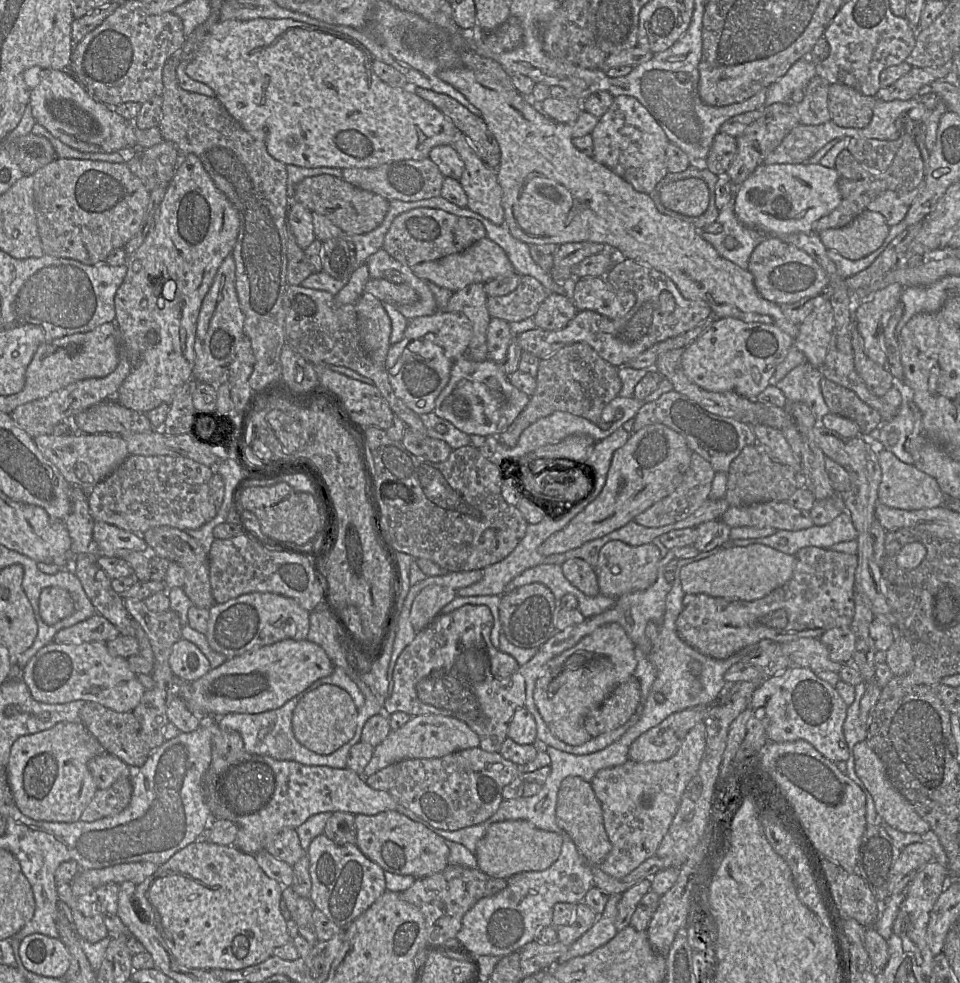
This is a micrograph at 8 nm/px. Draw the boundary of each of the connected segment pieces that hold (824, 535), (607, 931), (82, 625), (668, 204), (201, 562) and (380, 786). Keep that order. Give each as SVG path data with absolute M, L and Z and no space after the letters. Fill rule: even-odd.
M844 511L824 526L813 525L810 528L798 531L777 530L773 535L765 538L733 540L720 547L723 549L760 544L788 555L794 555L805 547L813 546L829 549L834 544L856 540L857 536L858 533L850 514ZM781 538L786 539L786 543L783 545L779 544Z
M612 894L609 896L604 911L597 917L594 925L568 947L567 951L558 959L557 964L563 964L575 957L590 954L615 937L618 933L615 919L621 895Z
M95 614L56 633L54 643L108 642L120 635L119 630L105 617Z
M694 177L664 185L659 195L664 207L689 217L704 214L710 202L710 191L706 182Z
M169 526L150 528L142 536L150 546L150 557L158 556L166 558L171 562L181 565L185 569L186 575L183 589L194 606L210 609L216 603L210 583L209 558L195 538L183 530Z
M476 747L441 758L402 760L367 777L366 783L373 789L388 792L400 805L412 811L434 828L457 831L478 825L495 814L503 801L503 788L519 775L520 767L503 758L499 752L487 752Z

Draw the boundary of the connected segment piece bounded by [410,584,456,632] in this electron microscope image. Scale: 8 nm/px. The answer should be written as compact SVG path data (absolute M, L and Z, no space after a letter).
M429 585L415 597L411 611L410 622L416 632L428 626L441 609L456 597L456 590L442 585Z

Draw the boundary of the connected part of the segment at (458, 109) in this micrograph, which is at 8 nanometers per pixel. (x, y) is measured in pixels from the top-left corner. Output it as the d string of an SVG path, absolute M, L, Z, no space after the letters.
M410 87L421 98L431 102L468 138L479 158L486 166L497 170L500 148L493 134L480 116L472 114L448 95L421 87Z

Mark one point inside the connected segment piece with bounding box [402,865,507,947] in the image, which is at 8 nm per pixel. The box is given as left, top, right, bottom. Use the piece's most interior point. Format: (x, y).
(443, 898)

